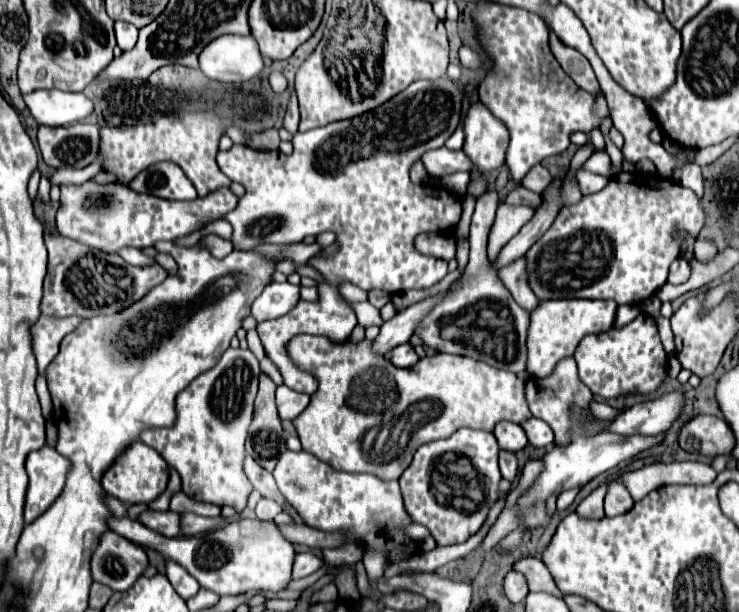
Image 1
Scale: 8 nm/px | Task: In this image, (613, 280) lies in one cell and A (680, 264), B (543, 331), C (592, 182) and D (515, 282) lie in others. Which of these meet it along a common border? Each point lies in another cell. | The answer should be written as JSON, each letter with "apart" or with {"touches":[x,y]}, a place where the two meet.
{"A":{"touches":[668,269]},"B":{"touches":[582,298]},"C":{"touches":[600,189]},"D":{"touches":[529,282]}}

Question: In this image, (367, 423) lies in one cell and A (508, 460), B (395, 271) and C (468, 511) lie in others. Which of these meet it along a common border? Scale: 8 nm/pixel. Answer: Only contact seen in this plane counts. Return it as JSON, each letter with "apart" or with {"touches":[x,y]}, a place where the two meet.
{"A":"apart","B":{"touches":[302,369]},"C":{"touches":[440,439]}}

